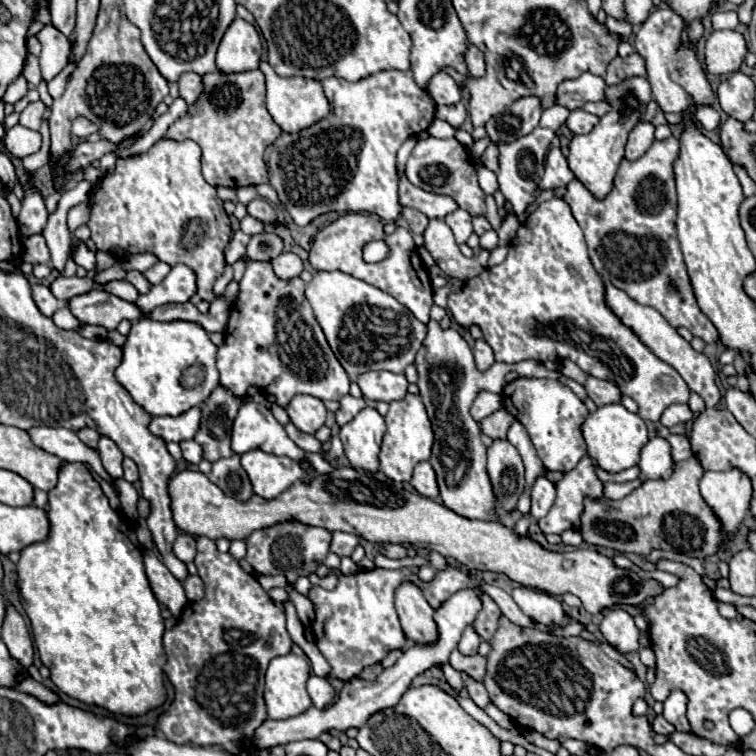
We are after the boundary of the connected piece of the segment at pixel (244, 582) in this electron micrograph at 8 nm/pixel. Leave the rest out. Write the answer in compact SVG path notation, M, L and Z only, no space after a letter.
M199 536L195 566L205 584L205 596L183 608L177 624L163 634L167 664L163 672L175 688L175 698L169 708L159 714L159 730L175 744L223 746L231 754L241 754L237 740L253 736L255 728L267 718L263 702L263 684L269 662L275 656L291 652L293 640L285 628L285 612L275 606L269 594L261 588L253 574L247 574L231 554L221 554L215 540Z

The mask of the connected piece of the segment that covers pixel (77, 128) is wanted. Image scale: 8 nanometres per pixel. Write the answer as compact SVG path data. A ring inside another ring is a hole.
M77 118L75 122L73 122L73 126L71 126L71 134L73 136L79 136L79 138L87 138L89 134L93 134L93 132L97 132L97 126L93 124L93 122L89 122L89 120L85 120L85 118Z

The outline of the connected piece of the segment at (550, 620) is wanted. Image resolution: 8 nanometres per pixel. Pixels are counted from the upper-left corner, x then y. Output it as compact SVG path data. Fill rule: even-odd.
M517 586L513 590L513 600L517 606L533 620L543 622L543 624L567 624L571 618L565 614L561 608L561 602L543 592L543 590L533 590L525 586Z

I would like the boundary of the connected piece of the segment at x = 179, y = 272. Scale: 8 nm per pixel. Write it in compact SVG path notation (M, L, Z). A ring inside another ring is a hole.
M177 264L171 268L171 272L165 276L165 280L157 286L151 286L147 294L141 294L137 300L139 308L145 308L145 312L151 312L157 306L163 304L185 304L189 302L197 292L197 276L195 272L185 266Z

